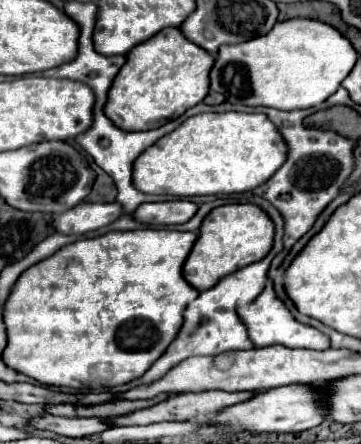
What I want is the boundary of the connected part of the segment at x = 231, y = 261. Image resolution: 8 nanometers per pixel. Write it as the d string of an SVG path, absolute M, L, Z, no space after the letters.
M254 203L216 207L214 211L208 213L200 227L200 237L184 263L184 277L198 291L212 289L222 277L266 257L272 245L274 245L274 223L264 209L260 209Z

